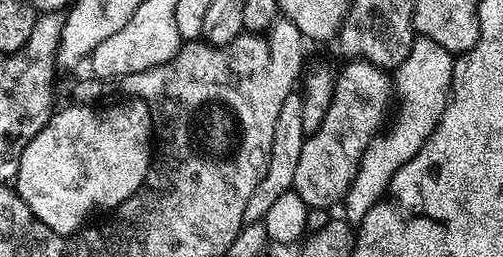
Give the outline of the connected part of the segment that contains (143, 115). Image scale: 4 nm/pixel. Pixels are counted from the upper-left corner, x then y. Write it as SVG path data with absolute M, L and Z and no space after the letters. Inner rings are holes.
M130 97L125 101L127 103L112 104L107 111L102 111L99 115L90 105L66 107L63 111L62 108L55 110L44 129L40 129L40 133L36 133L32 141L28 141L18 162L16 190L28 205L28 209L32 209L34 216L57 235L73 235L87 226L89 219L86 218L89 215L94 215L97 211L113 211L125 199L132 197L132 193L142 188L152 162L154 122L143 99Z

